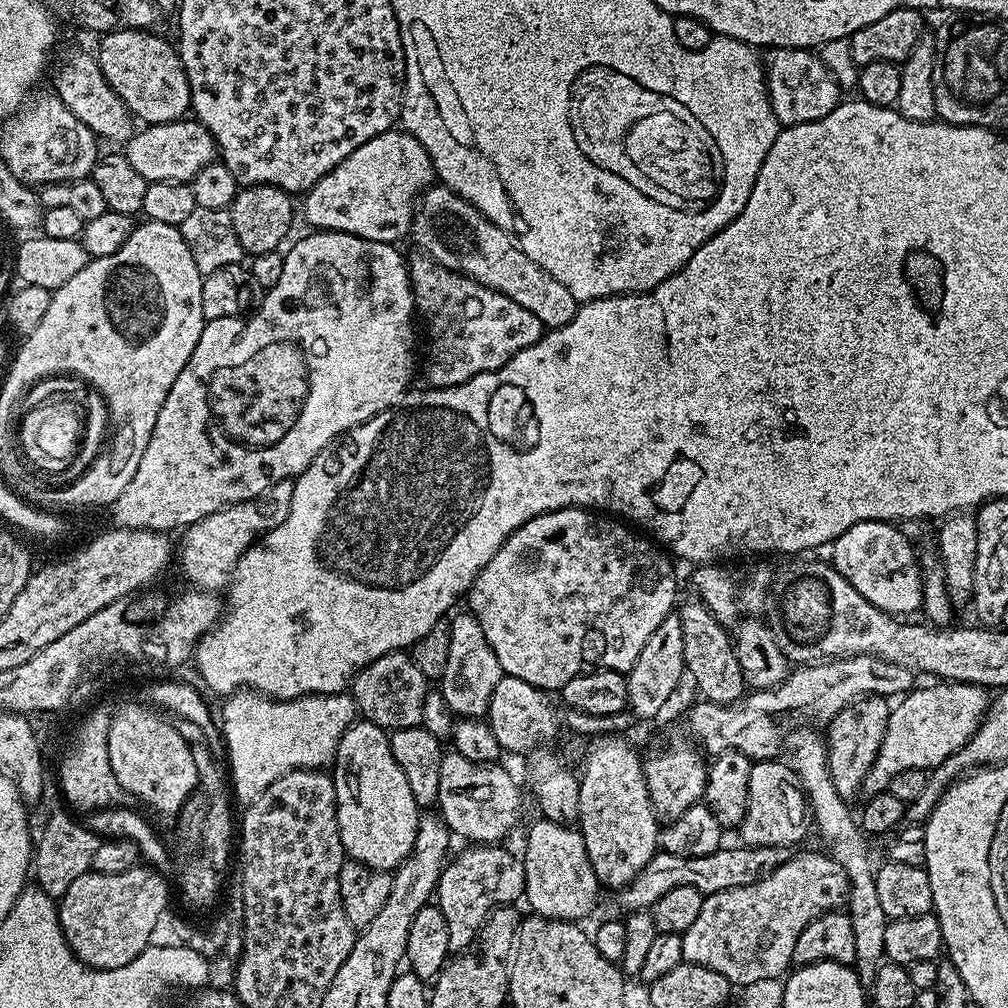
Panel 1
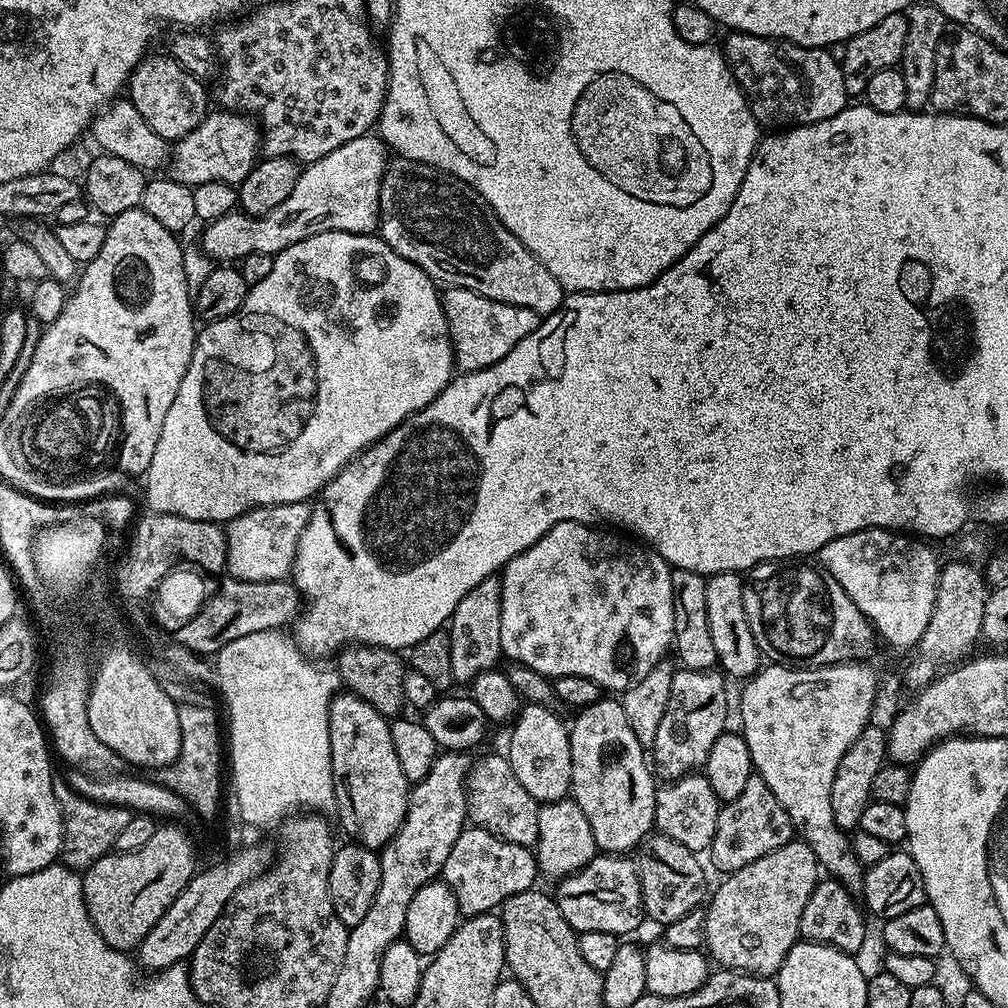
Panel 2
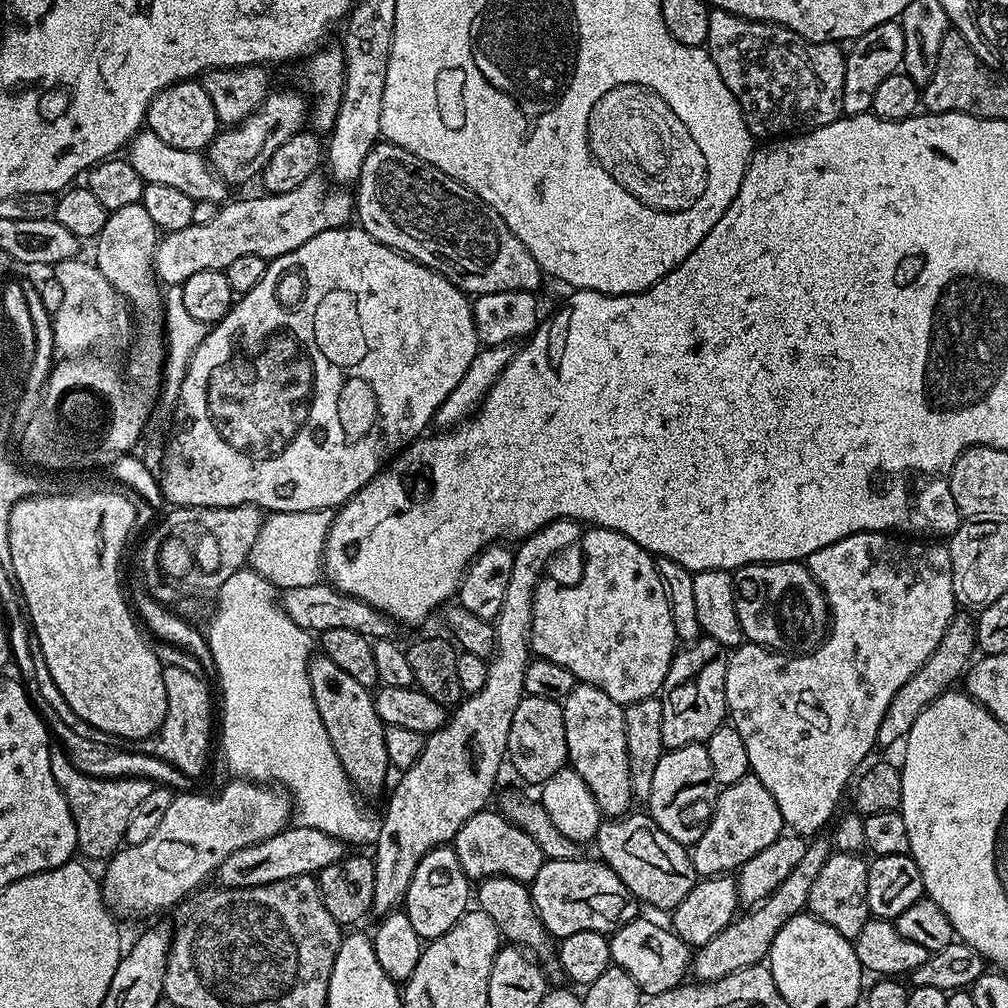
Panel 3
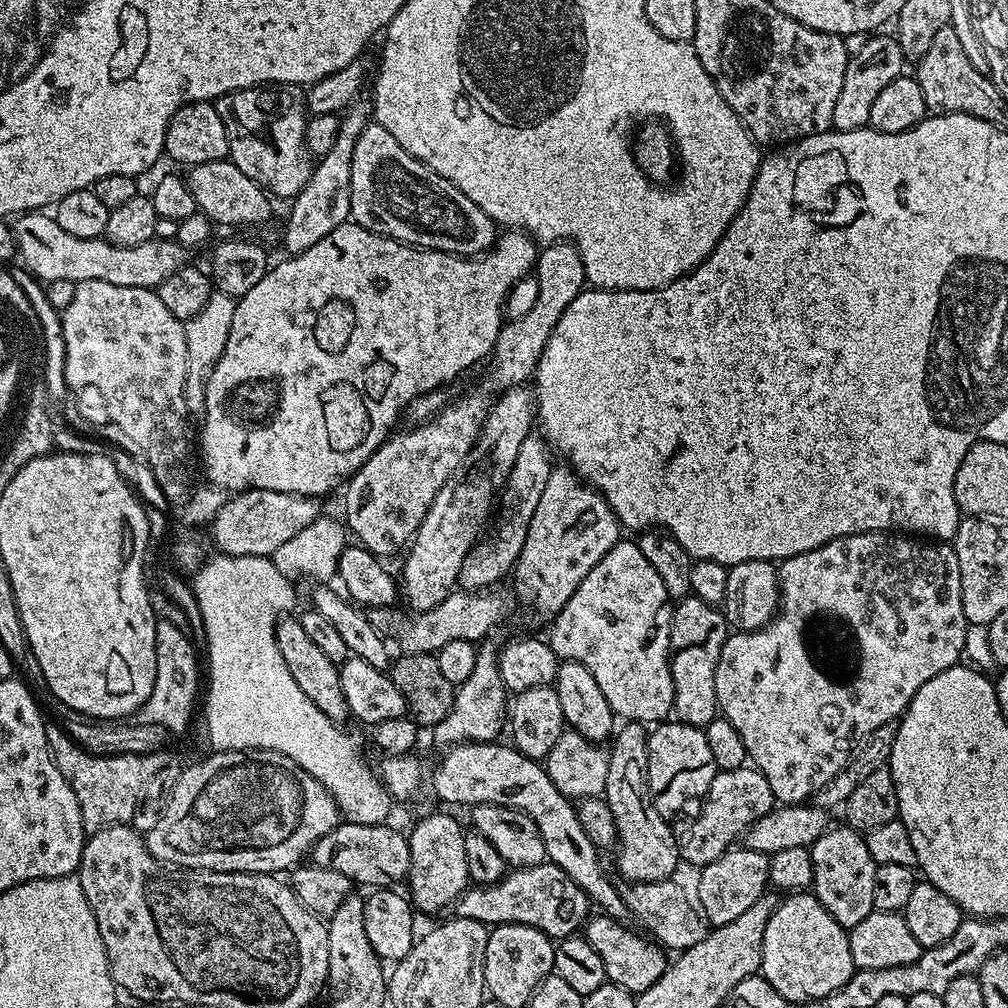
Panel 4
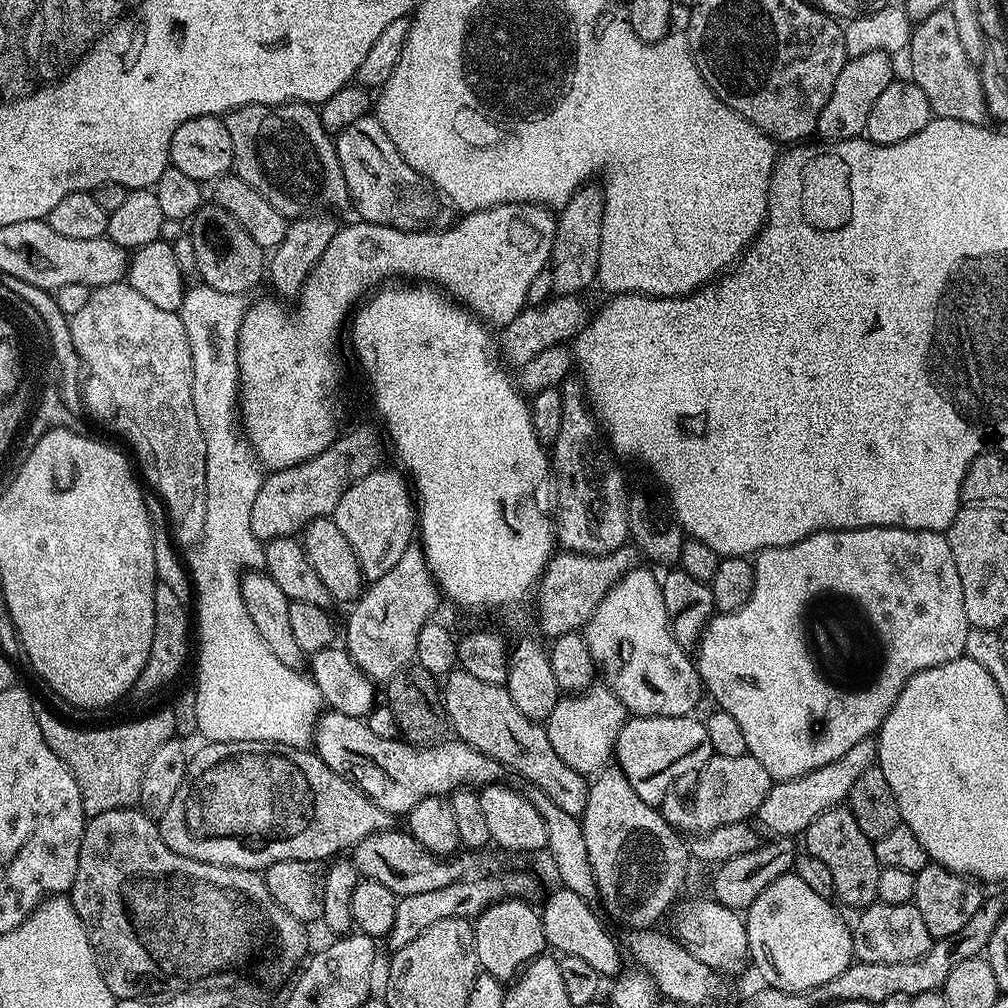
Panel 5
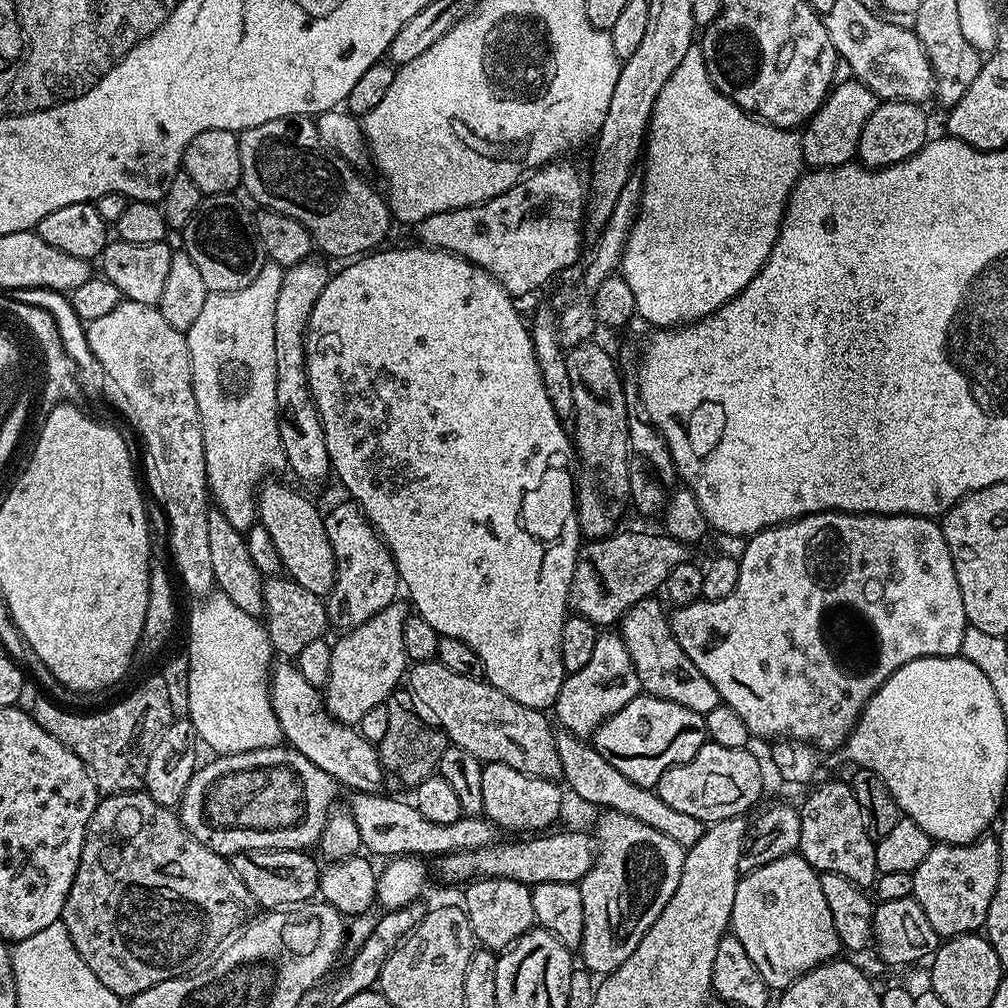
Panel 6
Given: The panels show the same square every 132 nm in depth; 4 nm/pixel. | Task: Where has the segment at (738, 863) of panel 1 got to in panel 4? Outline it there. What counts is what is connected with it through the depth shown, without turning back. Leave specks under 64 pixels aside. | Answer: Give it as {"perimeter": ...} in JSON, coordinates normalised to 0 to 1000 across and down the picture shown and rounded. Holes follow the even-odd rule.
{"perimeter":[[[541,855],[525,861],[508,861],[489,877],[465,879],[450,898],[452,909],[473,913],[485,919],[521,917],[538,923],[538,927],[555,935],[561,929],[574,926],[584,912],[585,894],[553,857]]]}

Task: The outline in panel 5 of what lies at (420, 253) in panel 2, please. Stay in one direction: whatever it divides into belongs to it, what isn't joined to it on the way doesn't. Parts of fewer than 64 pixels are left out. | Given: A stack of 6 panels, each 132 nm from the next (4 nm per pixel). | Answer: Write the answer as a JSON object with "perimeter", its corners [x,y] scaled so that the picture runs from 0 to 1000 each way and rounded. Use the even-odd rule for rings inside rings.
{"perimeter":[[[372,114],[355,117],[332,136],[335,161],[341,170],[346,199],[362,222],[378,222],[400,230],[421,228],[437,210],[434,191],[428,183],[415,174],[395,153],[391,141]]]}

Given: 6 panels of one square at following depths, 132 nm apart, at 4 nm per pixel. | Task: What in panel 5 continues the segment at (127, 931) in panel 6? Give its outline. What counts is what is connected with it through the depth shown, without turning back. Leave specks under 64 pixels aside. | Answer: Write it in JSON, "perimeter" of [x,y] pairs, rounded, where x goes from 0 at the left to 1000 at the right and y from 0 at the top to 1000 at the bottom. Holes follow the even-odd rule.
{"perimeter":[[[135,800],[107,804],[105,808],[92,810],[84,816],[81,839],[77,843],[77,863],[73,867],[69,892],[73,903],[77,903],[77,911],[81,911],[81,919],[85,919],[85,927],[89,931],[89,938],[93,942],[101,974],[105,974],[109,986],[116,992],[134,992],[142,989],[146,985],[143,984],[146,980],[156,980],[159,983],[156,985],[159,986],[168,982],[222,982],[230,978],[237,968],[271,968],[272,971],[278,972],[281,968],[289,969],[308,944],[306,929],[302,926],[303,918],[288,907],[284,907],[284,903],[280,903],[280,899],[272,895],[257,864],[249,865],[243,861],[225,861],[219,857],[196,855],[192,851],[185,851],[169,843],[169,839],[165,839],[161,831],[158,816]]]}

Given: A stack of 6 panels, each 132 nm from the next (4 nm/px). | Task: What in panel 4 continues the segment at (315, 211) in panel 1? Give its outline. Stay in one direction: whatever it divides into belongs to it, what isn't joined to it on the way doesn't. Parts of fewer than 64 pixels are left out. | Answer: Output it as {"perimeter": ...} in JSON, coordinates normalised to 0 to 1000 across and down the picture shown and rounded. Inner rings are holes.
{"perimeter":[[[24,212],[15,219],[18,258],[40,280],[65,276],[75,283],[86,278],[110,280],[113,284],[158,287],[169,272],[188,261],[188,251],[173,236],[152,236],[136,242],[110,242],[105,236],[73,236],[48,212]]]}

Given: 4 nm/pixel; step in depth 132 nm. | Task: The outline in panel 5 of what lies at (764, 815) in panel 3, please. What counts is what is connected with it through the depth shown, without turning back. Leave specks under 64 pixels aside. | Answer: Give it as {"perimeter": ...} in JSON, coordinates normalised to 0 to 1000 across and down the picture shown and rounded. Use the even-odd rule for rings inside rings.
{"perimeter":[[[741,748],[732,752],[707,749],[694,763],[689,774],[690,783],[687,786],[687,803],[683,810],[691,826],[749,811],[752,800],[756,800],[756,792],[760,792],[768,777],[766,770],[760,768],[760,760],[756,760],[752,752]]]}

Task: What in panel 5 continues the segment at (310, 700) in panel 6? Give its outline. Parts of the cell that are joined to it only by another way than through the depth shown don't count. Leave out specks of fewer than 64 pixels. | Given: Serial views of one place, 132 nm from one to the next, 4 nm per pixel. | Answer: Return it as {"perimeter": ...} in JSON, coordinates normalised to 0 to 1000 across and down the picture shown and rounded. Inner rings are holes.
{"perimeter":[[[325,704],[313,715],[312,745],[331,768],[343,772],[379,804],[397,812],[421,792],[443,792],[455,782],[475,784],[497,773],[498,759],[493,754],[459,736],[444,737],[414,740],[397,732],[375,732],[358,711]]]}

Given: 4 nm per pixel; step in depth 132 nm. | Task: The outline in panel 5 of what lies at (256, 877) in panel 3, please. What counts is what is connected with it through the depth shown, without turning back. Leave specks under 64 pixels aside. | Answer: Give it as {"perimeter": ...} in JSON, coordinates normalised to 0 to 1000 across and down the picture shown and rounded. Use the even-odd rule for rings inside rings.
{"perimeter":[[[404,823],[393,824],[373,825],[367,831],[359,834],[358,837],[354,837],[351,842],[351,856],[360,872],[379,875],[379,879],[383,879],[394,891],[407,887],[420,887],[427,883],[436,883],[438,879],[446,879],[459,873],[474,873],[489,864],[488,853],[486,850],[480,849],[484,847],[479,844],[460,843],[455,847],[438,851],[432,849],[427,843],[420,841]]]}

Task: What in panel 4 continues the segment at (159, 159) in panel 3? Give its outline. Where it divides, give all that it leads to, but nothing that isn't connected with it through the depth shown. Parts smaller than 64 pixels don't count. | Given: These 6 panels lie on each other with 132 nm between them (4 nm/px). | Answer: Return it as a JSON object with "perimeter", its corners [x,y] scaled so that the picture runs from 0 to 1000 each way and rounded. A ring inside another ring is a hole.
{"perimeter":[[[225,157],[213,159],[212,161],[200,161],[199,163],[189,164],[186,168],[185,178],[188,192],[192,192],[192,200],[194,201],[195,207],[205,212],[210,218],[211,223],[262,222],[270,214],[271,199],[268,197],[266,191],[254,184],[248,177],[244,177],[244,173],[240,173],[240,169],[236,169],[236,165],[232,165],[229,159]]]}

